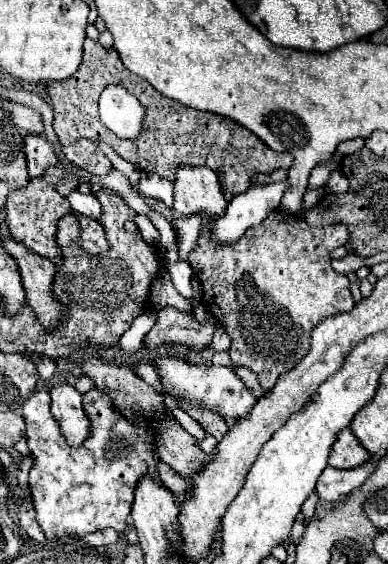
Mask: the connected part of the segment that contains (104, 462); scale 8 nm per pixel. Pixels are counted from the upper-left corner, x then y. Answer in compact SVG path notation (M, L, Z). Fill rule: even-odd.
M92 389L82 395L84 401L84 413L88 413L88 419L92 421L92 433L88 435L88 441L80 445L82 449L72 449L66 439L60 433L60 427L56 425L56 419L50 413L50 393L38 391L24 403L24 419L26 419L26 441L30 455L34 459L34 465L30 469L30 493L36 507L36 519L40 527L44 529L48 539L58 539L64 535L84 535L94 533L102 529L116 529L118 533L124 533L128 527L128 515L134 503L134 489L140 479L152 477L156 483L160 483L158 475L158 455L156 455L156 433L150 425L150 419L144 415L136 415L132 421L124 417L120 411L116 411L116 405L104 391Z

